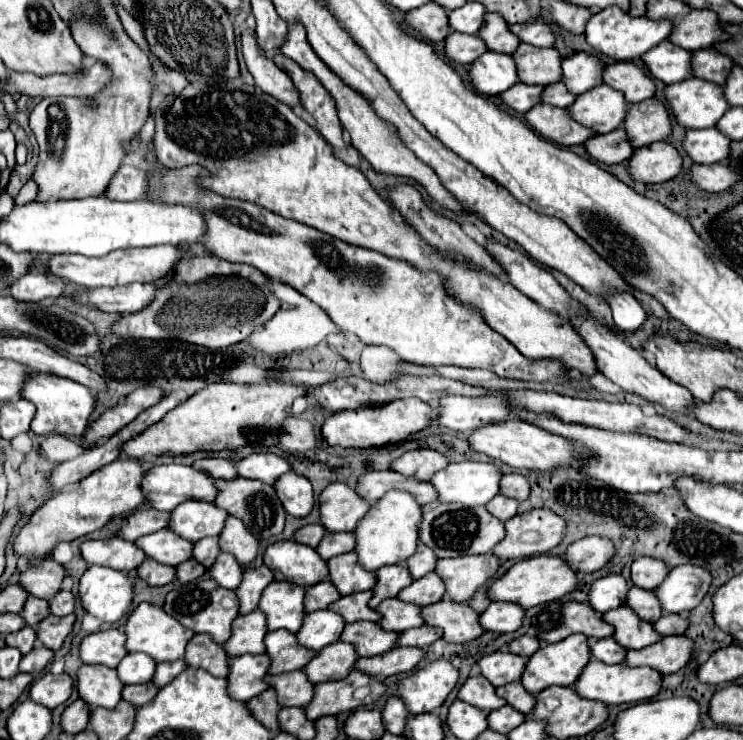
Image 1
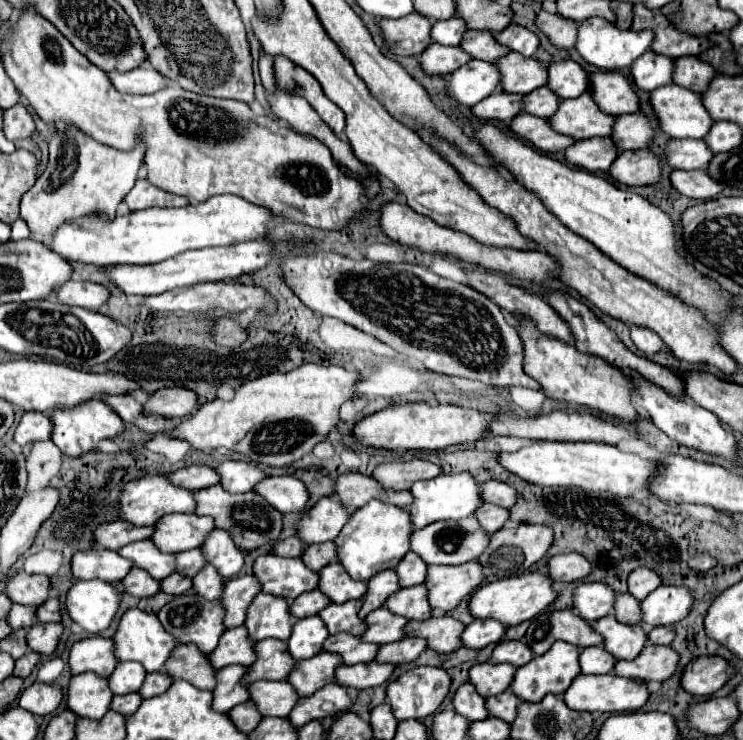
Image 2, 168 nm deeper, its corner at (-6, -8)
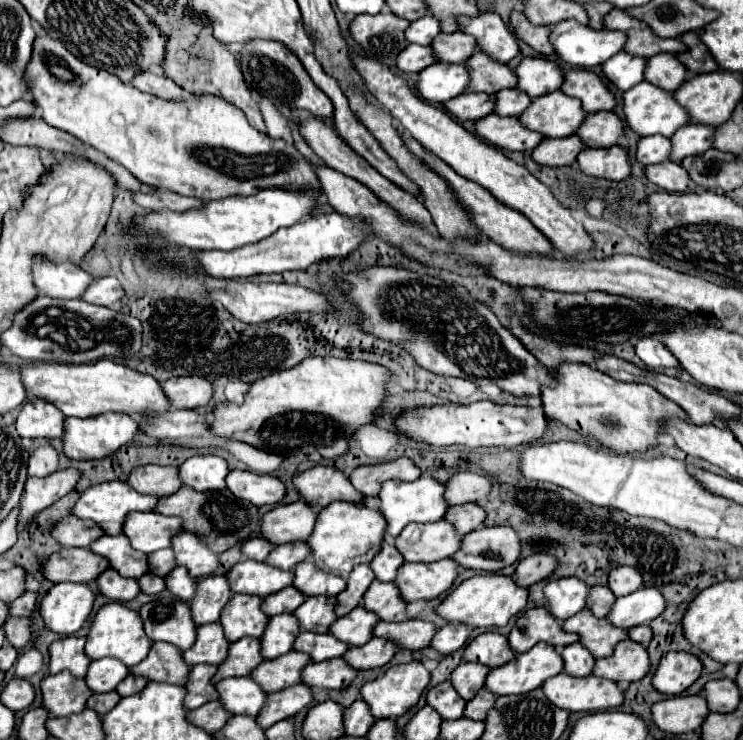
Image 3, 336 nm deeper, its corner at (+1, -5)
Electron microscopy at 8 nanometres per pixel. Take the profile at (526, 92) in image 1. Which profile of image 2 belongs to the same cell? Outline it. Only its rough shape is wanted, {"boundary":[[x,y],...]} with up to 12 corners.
{"boundary":[[499,91],[471,111],[485,121],[509,123],[521,113],[523,95]]}

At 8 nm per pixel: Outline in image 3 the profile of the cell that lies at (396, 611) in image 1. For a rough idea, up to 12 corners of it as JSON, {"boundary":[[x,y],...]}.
{"boundary":[[358,606],[338,618],[330,634],[350,646],[372,638],[378,618]]}

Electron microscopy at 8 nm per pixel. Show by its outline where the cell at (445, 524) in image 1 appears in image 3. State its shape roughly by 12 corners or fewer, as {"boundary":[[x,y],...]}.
{"boundary":[[446,520],[406,524],[396,548],[406,562],[438,562],[460,548]]}

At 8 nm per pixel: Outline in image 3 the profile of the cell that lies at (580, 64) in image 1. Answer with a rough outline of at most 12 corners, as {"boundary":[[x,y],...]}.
{"boundary":[[524,58],[518,88],[530,98],[558,90],[564,74],[546,58]]}

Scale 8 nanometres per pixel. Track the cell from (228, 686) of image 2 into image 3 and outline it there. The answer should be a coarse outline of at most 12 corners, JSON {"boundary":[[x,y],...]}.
{"boundary":[[216,666],[190,668],[184,708],[194,710],[218,700],[210,678]]}

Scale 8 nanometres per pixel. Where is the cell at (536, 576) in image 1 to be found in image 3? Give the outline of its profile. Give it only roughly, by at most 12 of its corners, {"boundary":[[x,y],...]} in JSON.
{"boundary":[[480,574],[438,606],[446,622],[500,628],[528,600],[512,576]]}

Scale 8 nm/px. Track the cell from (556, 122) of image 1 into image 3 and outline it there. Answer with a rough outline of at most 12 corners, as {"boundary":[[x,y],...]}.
{"boundary":[[516,118],[476,122],[476,134],[498,148],[532,152],[544,138]]}

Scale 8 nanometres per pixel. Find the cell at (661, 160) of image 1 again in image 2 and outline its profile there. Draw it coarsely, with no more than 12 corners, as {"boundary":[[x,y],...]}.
{"boundary":[[651,149],[623,151],[609,169],[629,187],[659,183],[661,159]]}

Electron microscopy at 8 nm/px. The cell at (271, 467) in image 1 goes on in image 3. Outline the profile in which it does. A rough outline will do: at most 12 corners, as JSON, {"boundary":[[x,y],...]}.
{"boundary":[[192,456],[178,466],[184,486],[226,488],[224,458]]}

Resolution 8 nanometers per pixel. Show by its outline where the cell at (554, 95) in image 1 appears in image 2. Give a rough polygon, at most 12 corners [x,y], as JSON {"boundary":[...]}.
{"boundary":[[541,87],[525,95],[525,111],[543,119],[557,113],[561,99]]}

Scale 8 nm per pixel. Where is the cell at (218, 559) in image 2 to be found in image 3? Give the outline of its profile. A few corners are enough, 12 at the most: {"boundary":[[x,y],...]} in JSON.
{"boundary":[[180,532],[172,546],[176,566],[192,578],[208,576],[218,566],[194,534]]}

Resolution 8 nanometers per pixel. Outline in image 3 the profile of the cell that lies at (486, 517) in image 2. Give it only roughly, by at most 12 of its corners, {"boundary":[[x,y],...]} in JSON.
{"boundary":[[478,504],[450,506],[444,516],[458,534],[482,526],[486,512]]}

